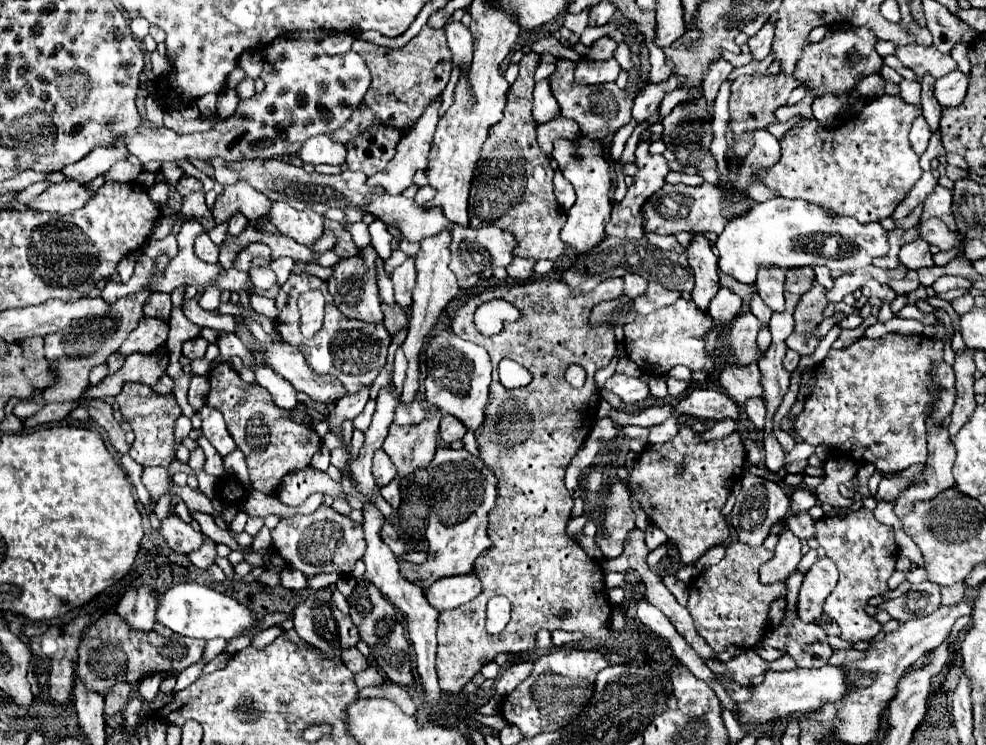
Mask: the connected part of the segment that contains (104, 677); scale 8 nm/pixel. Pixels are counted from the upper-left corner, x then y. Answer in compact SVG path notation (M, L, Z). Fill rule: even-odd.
M106 612L94 624L90 624L88 632L82 638L82 644L78 648L76 678L80 678L88 690L106 696L116 686L116 682L138 684L142 678L154 674L174 676L180 670L198 662L204 654L204 648L206 642L186 638L180 634L164 638L154 630L132 630L132 626L124 618L120 618L120 614Z

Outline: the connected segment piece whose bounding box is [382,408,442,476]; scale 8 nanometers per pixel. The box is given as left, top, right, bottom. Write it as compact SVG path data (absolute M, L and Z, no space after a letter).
M440 408L428 412L420 424L398 426L392 424L382 450L394 462L398 476L406 476L416 468L426 468L438 448L438 424L442 420Z

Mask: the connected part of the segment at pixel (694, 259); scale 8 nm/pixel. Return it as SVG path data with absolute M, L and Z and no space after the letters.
M692 232L692 242L686 248L686 256L688 256L688 264L696 278L696 286L692 290L692 300L696 302L696 306L702 312L706 312L708 302L716 296L716 292L720 288L718 274L716 274L718 258L712 252L710 240L700 232Z

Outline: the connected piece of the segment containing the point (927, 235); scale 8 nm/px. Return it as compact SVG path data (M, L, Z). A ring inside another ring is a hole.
M940 218L920 220L920 236L940 250L950 250L952 246L962 244L962 236L958 232L950 232Z

